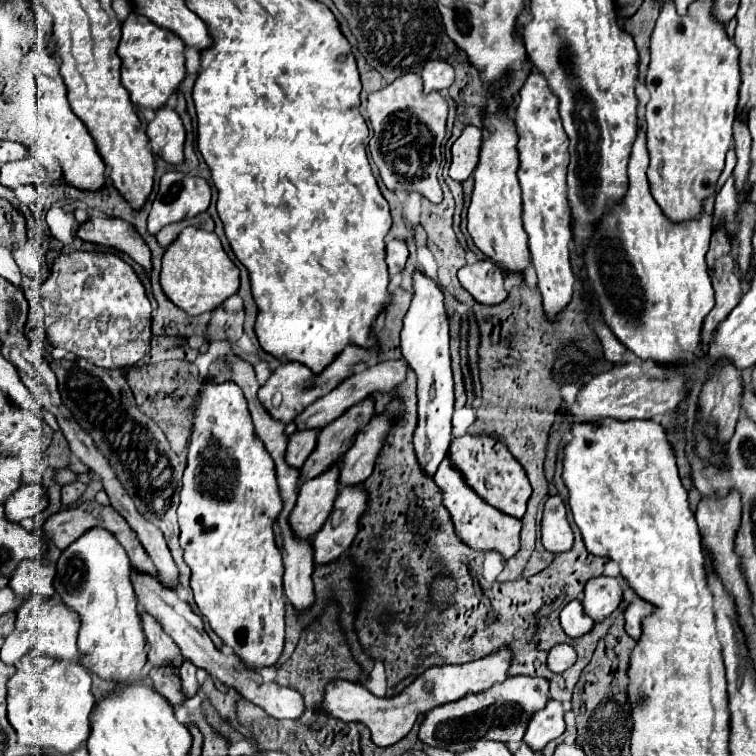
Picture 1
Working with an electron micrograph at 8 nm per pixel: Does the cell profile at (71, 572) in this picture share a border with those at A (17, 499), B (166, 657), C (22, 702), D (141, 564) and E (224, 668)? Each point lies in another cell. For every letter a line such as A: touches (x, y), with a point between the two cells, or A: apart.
A: apart
B: touches (141, 625)
C: touches (84, 668)
D: touches (112, 535)
E: touches (134, 590)

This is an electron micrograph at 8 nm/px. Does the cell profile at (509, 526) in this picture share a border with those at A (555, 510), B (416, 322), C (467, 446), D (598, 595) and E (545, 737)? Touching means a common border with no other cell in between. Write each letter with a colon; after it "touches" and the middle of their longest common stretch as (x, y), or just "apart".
A: apart
B: touches (439, 465)
C: touches (476, 494)
D: apart
E: apart

